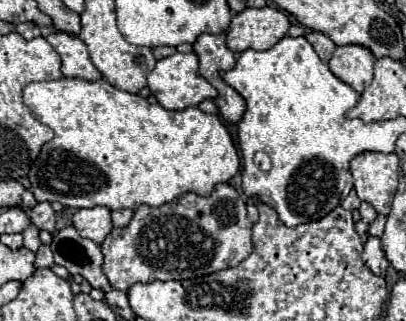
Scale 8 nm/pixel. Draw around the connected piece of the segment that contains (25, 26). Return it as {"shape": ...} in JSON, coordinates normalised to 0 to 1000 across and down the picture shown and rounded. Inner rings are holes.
{"shape":[[[57,69],[57,75],[42,75],[42,100],[62,118],[62,125],[81,125],[91,112],[101,112],[101,87],[81,69]]]}

